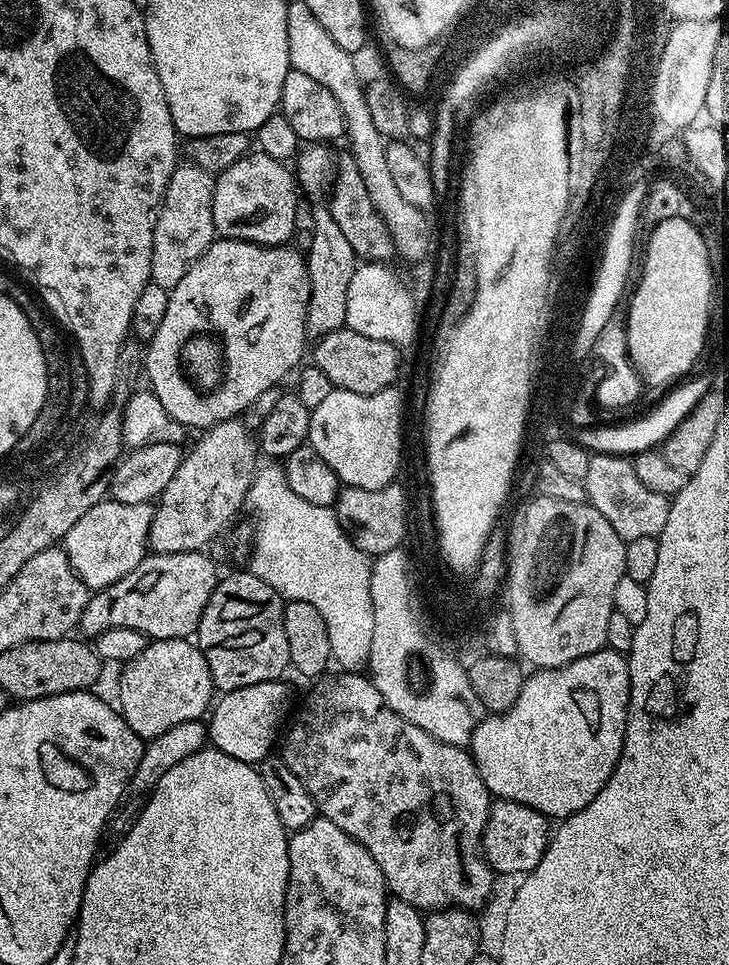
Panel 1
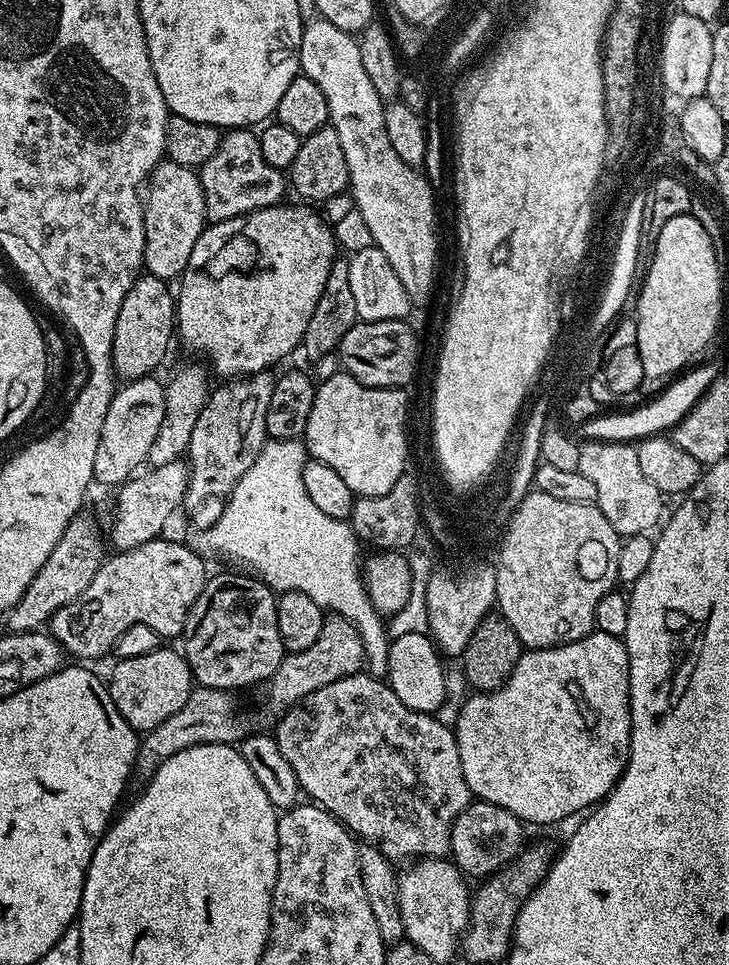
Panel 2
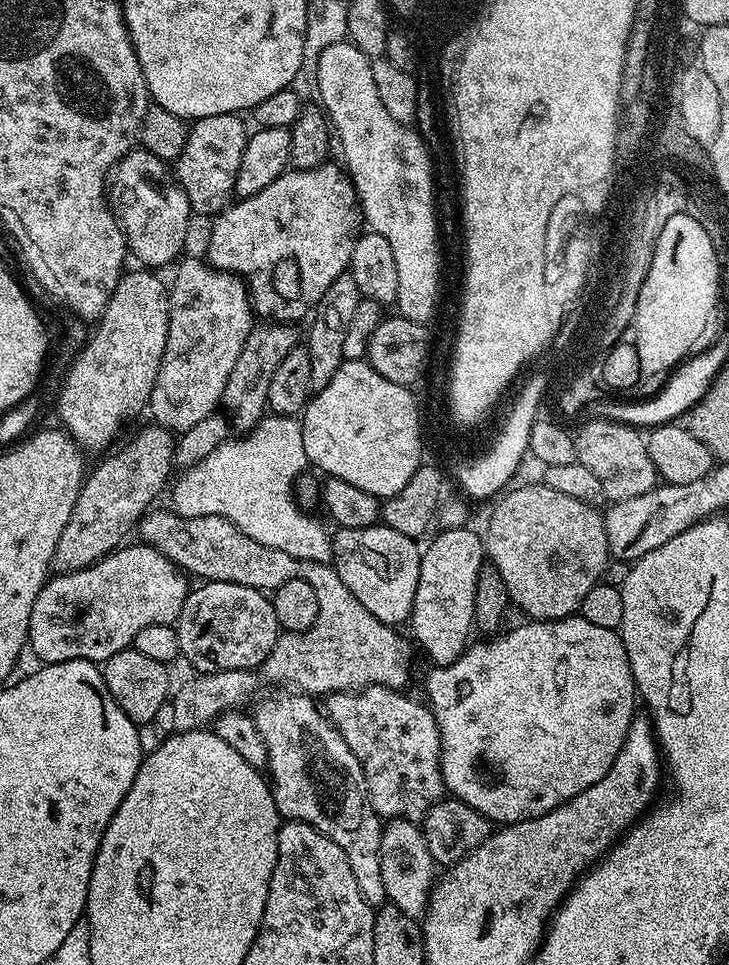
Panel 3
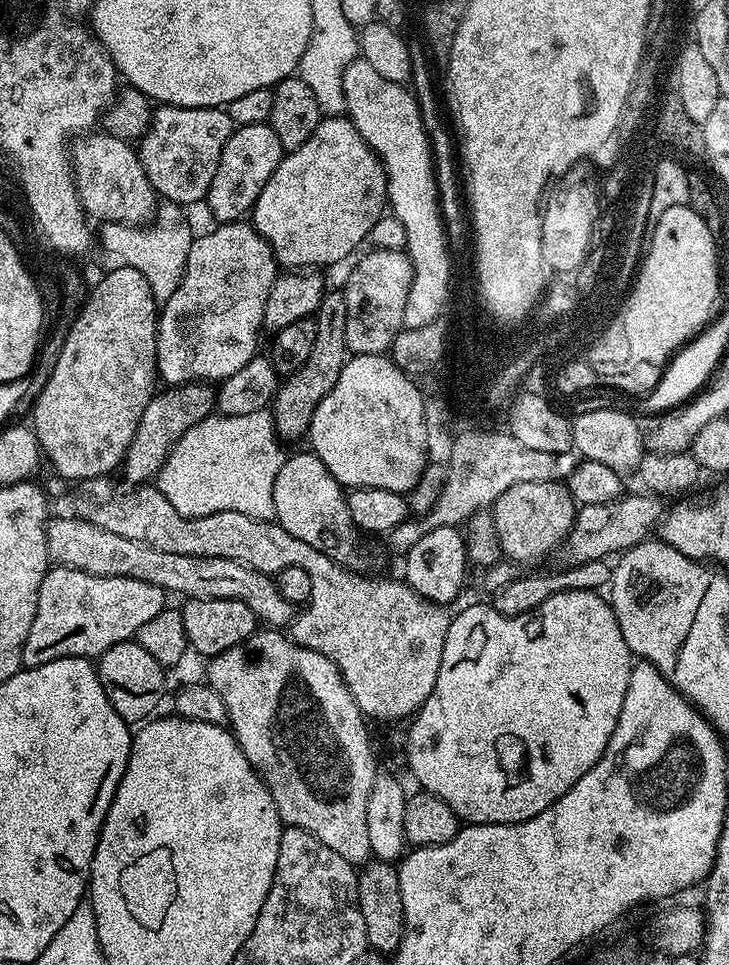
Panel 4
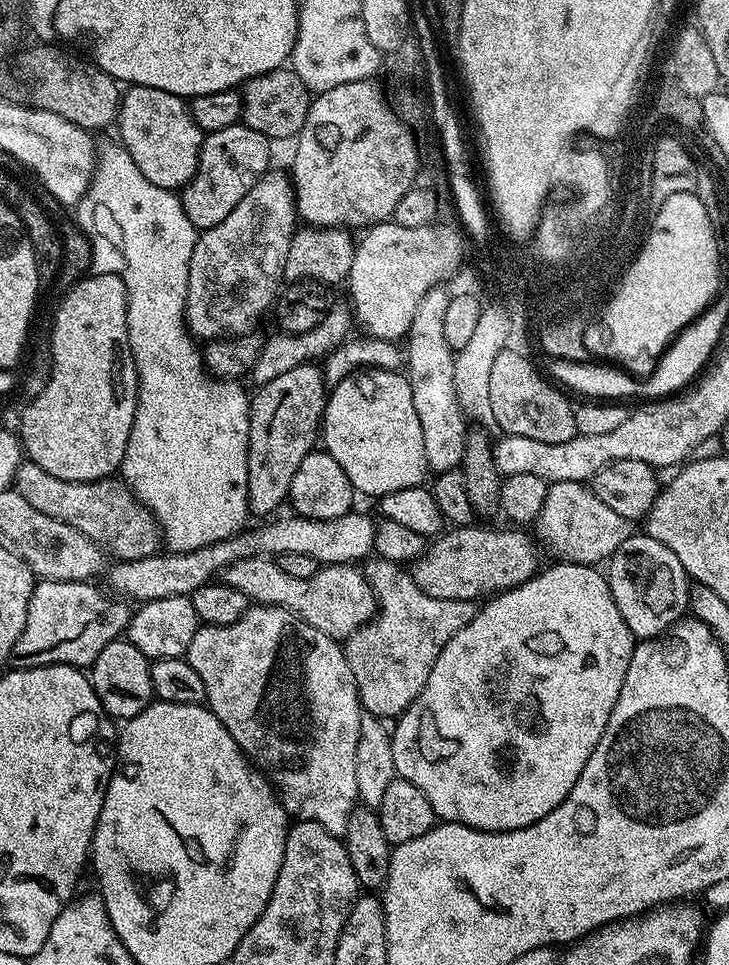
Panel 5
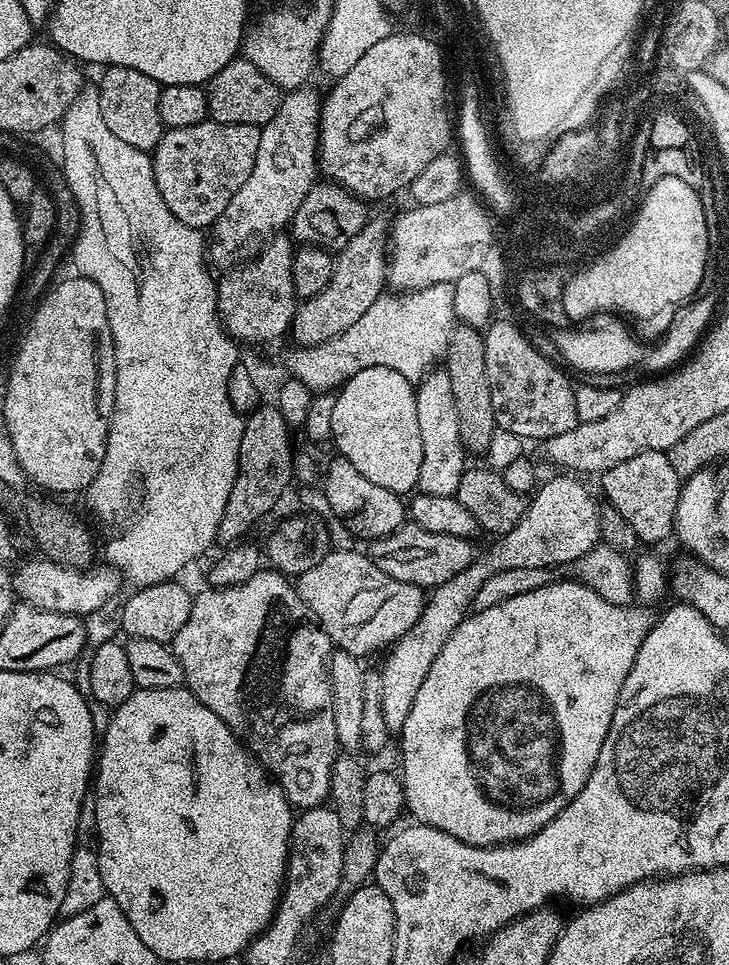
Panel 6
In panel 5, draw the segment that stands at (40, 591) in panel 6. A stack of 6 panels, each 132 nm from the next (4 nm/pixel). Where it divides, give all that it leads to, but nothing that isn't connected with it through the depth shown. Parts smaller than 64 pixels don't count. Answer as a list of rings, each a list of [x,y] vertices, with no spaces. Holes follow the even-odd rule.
[[[351,510],[333,520],[308,520],[306,517],[297,514],[289,515],[285,520],[269,519],[267,522],[264,522],[269,522],[269,524],[264,524],[261,528],[254,529],[253,532],[245,531],[243,534],[230,536],[227,540],[214,542],[210,546],[202,546],[198,550],[190,550],[189,552],[164,550],[155,556],[147,556],[141,560],[122,560],[113,563],[113,568],[111,565],[106,572],[109,584],[107,584],[107,587],[117,597],[123,598],[125,601],[133,602],[132,600],[136,600],[135,602],[143,602],[153,600],[154,598],[191,596],[194,590],[198,590],[203,584],[209,583],[215,577],[212,576],[215,572],[216,575],[223,573],[224,569],[231,566],[234,562],[238,562],[242,558],[250,558],[251,556],[278,558],[284,552],[310,554],[310,558],[314,558],[317,565],[323,566],[325,564],[356,564],[357,562],[367,561],[373,555],[376,546],[377,521],[375,519],[371,520],[364,512]]]

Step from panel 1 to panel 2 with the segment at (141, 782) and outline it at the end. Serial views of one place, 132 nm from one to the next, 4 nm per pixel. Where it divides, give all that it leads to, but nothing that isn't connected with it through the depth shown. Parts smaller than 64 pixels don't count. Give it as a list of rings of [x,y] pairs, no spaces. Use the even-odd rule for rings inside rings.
[[[197,687],[186,698],[186,706],[178,710],[178,714],[170,714],[166,722],[154,726],[149,732],[143,733],[136,750],[135,771],[151,774],[166,762],[166,758],[174,758],[178,750],[186,750],[190,746],[199,744],[231,744],[244,739],[246,729],[236,721],[236,716],[232,713],[231,691],[222,688],[201,688]]]

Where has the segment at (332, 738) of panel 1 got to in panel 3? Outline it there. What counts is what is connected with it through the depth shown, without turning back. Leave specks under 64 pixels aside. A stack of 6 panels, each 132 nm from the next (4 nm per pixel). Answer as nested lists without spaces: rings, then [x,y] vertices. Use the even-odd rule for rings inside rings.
[[[382,686],[361,688],[358,692],[333,692],[326,700],[326,715],[342,734],[342,738],[346,738],[346,746],[350,746],[354,758],[358,758],[364,771],[368,797],[377,816],[385,821],[420,822],[425,814],[446,796],[444,779],[440,773],[440,731],[431,707],[424,702],[419,704],[404,695],[408,694]]]

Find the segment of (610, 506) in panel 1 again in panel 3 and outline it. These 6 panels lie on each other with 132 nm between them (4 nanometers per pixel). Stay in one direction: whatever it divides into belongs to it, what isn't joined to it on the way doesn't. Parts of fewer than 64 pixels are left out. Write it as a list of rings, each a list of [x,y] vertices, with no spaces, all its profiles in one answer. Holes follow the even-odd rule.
[[[607,418],[599,419],[582,425],[580,433],[577,431],[574,439],[578,463],[586,466],[598,478],[605,497],[612,502],[638,498],[638,494],[646,494],[657,487],[658,475],[654,462],[647,453],[645,433],[631,424],[620,424],[617,420]]]

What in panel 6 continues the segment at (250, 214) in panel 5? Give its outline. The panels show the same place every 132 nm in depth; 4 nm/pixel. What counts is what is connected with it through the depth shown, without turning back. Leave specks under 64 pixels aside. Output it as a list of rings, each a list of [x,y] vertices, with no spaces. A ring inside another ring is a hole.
[[[304,86],[289,91],[281,99],[278,114],[260,128],[254,170],[250,170],[250,178],[242,182],[242,190],[230,198],[230,206],[222,210],[214,225],[216,237],[213,240],[211,237],[206,248],[211,263],[215,267],[217,264],[220,270],[227,269],[235,261],[232,259],[255,240],[263,241],[273,234],[283,233],[291,225],[298,206],[302,206],[302,198],[306,198],[313,184],[317,183],[322,100],[310,89]]]

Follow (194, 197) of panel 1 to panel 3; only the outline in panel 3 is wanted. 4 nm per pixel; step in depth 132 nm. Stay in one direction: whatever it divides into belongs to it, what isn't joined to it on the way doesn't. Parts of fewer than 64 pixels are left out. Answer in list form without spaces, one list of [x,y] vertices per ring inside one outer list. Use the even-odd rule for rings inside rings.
[[[142,146],[133,148],[112,170],[108,202],[124,231],[129,253],[137,256],[145,269],[161,270],[181,259],[180,251],[188,240],[188,227],[194,221],[194,213],[192,203],[165,161]]]

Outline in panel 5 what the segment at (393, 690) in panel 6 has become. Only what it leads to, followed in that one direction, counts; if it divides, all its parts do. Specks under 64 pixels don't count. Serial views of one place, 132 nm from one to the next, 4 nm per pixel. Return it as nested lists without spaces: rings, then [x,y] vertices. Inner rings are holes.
[[[584,482],[549,484],[546,502],[542,502],[542,510],[534,521],[535,528],[535,539],[547,555],[549,552],[556,556],[552,558],[565,564],[593,566],[603,565],[614,554],[614,550],[618,550],[618,546],[622,546],[622,542],[634,534],[633,521],[610,510]]]

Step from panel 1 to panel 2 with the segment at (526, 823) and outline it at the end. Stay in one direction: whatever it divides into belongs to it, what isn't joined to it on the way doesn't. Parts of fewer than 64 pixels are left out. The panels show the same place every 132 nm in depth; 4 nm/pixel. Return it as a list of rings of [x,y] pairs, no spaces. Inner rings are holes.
[[[473,799],[471,804],[458,814],[450,830],[450,859],[465,877],[487,878],[511,864],[526,847],[525,825],[510,810],[494,806],[485,800]]]

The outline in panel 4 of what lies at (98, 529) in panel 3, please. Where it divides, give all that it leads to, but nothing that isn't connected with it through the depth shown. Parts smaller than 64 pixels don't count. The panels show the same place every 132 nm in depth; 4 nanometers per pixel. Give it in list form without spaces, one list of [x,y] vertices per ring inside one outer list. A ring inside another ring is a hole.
[[[193,382],[179,386],[168,386],[157,391],[152,401],[142,410],[142,422],[134,430],[134,438],[124,455],[123,479],[132,486],[144,486],[159,476],[170,450],[198,422],[213,415],[216,408],[216,388],[208,382]]]

